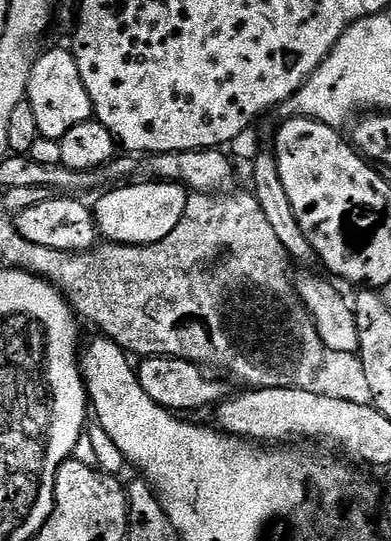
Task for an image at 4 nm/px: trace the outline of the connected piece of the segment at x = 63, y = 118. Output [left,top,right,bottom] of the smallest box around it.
[27,48,93,143]

